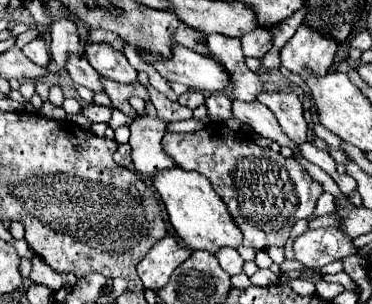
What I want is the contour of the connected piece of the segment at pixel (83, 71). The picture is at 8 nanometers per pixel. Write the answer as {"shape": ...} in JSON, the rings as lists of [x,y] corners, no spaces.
{"shape":[[[69,57],[67,71],[75,83],[79,83],[91,91],[105,91],[101,77],[97,77],[97,71],[89,65],[89,61],[85,57]]]}

